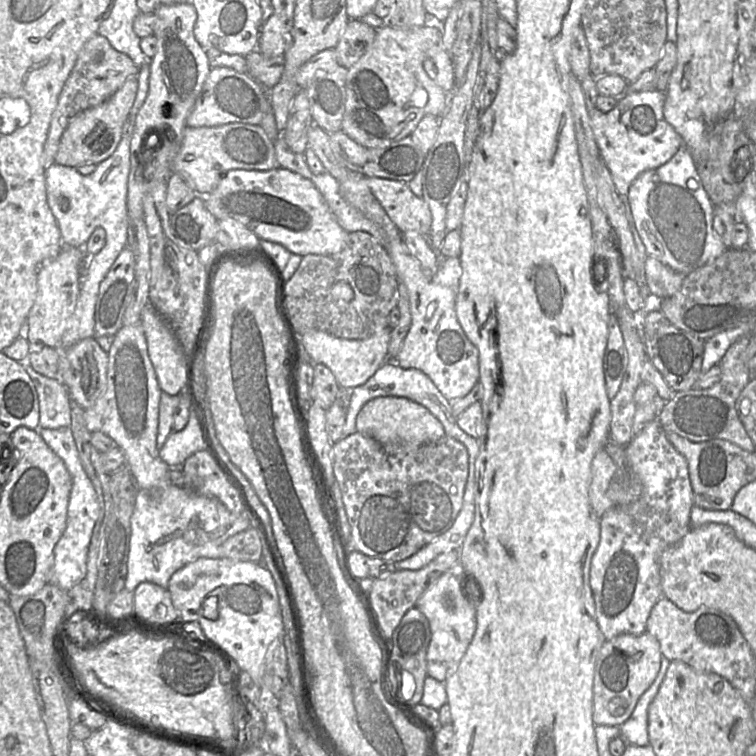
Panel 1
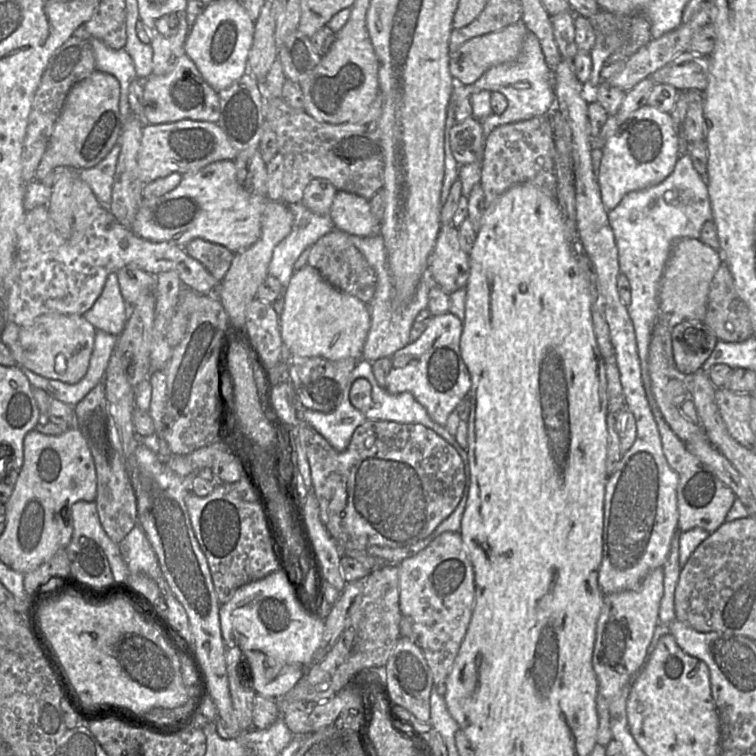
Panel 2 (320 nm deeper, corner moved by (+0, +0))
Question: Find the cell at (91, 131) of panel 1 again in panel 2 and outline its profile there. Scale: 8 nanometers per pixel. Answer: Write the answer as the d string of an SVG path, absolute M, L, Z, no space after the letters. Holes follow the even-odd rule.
M94 71L72 86L56 120L46 151L36 169L35 178L42 180L56 167L79 169L97 165L118 142L122 122L119 112L120 84L107 72Z

